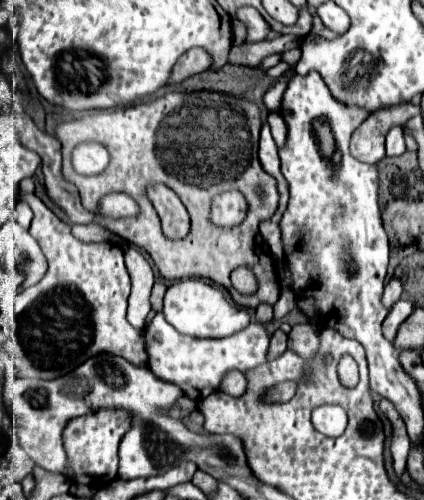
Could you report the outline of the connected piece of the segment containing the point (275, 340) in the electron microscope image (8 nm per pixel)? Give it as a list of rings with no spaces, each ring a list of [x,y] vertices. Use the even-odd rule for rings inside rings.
[[[280,329],[276,330],[270,338],[268,348],[268,361],[272,361],[281,356],[287,349],[287,335]]]

